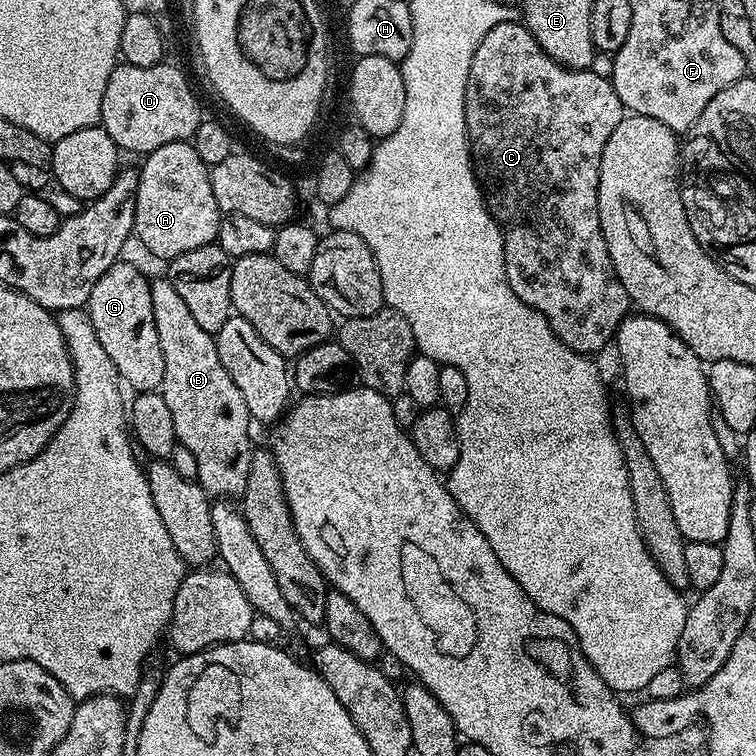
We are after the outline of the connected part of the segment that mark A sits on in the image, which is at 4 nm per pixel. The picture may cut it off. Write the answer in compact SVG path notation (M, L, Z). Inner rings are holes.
M179 140L166 146L158 146L158 150L147 153L143 157L144 165L139 165L140 181L136 195L136 227L135 239L144 243L144 248L152 256L163 262L171 262L176 257L190 250L198 250L198 246L206 246L216 239L216 231L222 215L218 202L214 202L214 194L210 186L210 168L198 158L191 142Z

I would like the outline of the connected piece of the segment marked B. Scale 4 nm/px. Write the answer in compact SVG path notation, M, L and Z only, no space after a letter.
M163 279L151 281L150 302L154 305L158 342L164 355L164 377L159 391L164 393L166 407L174 418L176 439L194 454L198 462L196 480L209 497L243 497L254 451L252 436L248 433L250 417L246 402L238 386L234 386L234 378L226 374L222 358L218 358L215 335L198 326L186 302L174 290L171 279Z

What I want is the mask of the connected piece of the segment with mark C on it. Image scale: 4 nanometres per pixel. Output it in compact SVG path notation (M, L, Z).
M507 20L490 30L482 42L478 42L478 50L474 50L474 58L470 62L470 74L466 82L466 126L468 127L468 142L476 179L484 194L484 203L488 205L488 213L495 218L504 234L504 261L506 262L506 278L510 282L510 290L526 302L534 310L538 310L550 322L550 330L563 344L570 346L575 352L593 354L613 343L616 331L625 316L630 312L630 301L626 294L626 286L618 282L618 274L614 274L614 266L610 262L610 250L606 250L606 238L602 234L602 222L598 214L598 182L602 166L602 150L606 150L606 142L610 142L610 134L614 134L614 126L622 122L626 115L624 103L618 98L611 79L599 77L589 70L565 68L563 64L550 58L538 46L534 34L523 22Z

